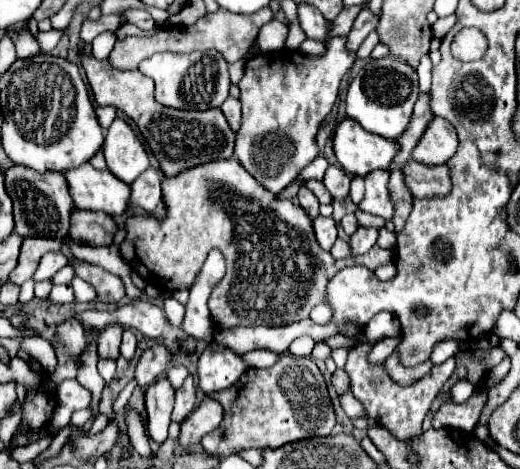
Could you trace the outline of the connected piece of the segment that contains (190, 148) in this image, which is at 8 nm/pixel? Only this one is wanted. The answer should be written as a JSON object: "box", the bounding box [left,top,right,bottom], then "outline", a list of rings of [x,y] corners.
{"box":[83,57,235,177],"outline":[[[83,57],[83,69],[87,73],[93,97],[97,105],[113,105],[123,115],[135,121],[141,135],[145,137],[149,149],[159,161],[159,167],[165,177],[177,177],[183,169],[191,169],[209,161],[217,159],[231,159],[235,133],[225,121],[221,109],[207,109],[207,111],[179,111],[171,107],[163,107],[155,101],[155,85],[149,77],[139,71],[117,71],[111,69],[107,61],[97,61],[95,57]]]}

